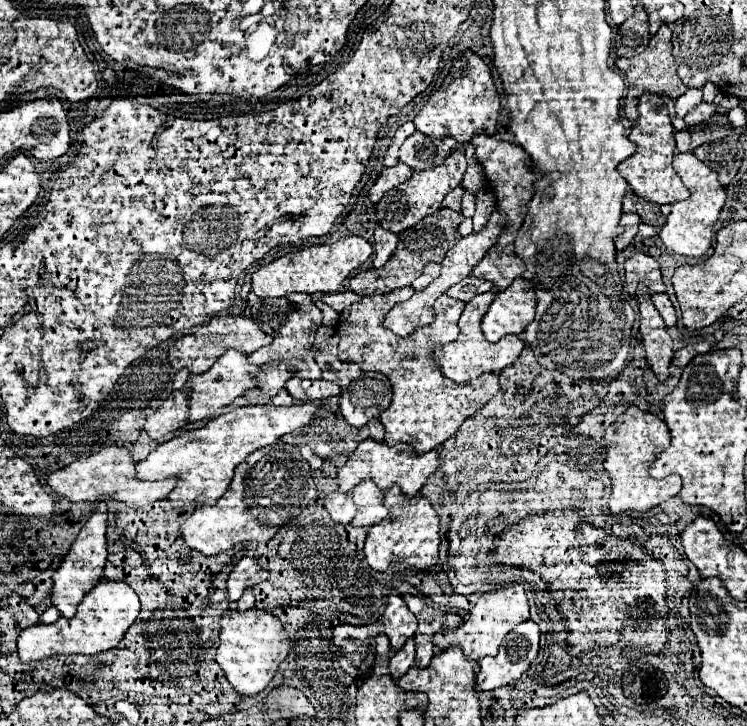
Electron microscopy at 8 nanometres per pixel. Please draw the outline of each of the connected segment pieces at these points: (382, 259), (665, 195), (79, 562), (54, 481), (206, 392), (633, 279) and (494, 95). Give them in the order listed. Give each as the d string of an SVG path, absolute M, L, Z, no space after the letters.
M376 228L376 232L374 232L374 262L372 262L374 268L382 268L390 260L390 256L394 254L394 250L398 246L398 240L400 238L396 234L392 234L384 228Z
M644 92L640 96L640 102L638 102L638 114L640 116L638 116L630 136L628 136L632 142L636 142L638 150L634 152L634 156L630 156L628 160L624 160L618 166L618 172L626 178L632 192L636 196L640 196L642 200L656 202L656 204L674 204L674 202L686 200L690 196L690 192L672 168L672 158L676 152L676 142L674 142L676 130L670 122L666 104L662 102L662 98L658 94Z
M94 512L86 524L82 526L80 534L72 542L66 558L62 560L60 568L54 572L54 588L52 588L52 606L58 608L58 612L64 618L74 618L78 604L84 600L84 596L102 580L106 564L106 514Z
M102 446L100 452L88 458L82 456L74 464L52 472L46 478L46 482L56 494L68 498L70 502L98 502L104 498L112 498L112 500L124 502L130 508L138 508L154 500L162 500L166 498L168 492L172 492L176 480L170 478L170 480L158 480L158 482L142 482L142 480L136 480L134 468L136 464L132 462L132 456L124 446Z
M226 350L206 374L190 374L184 388L178 392L174 390L170 394L170 398L166 398L164 404L152 416L146 418L146 422L144 422L146 434L152 440L160 440L168 432L176 432L190 422L210 418L216 410L232 404L238 396L242 396L248 388L252 388L252 384L254 384L254 380L250 378L252 372L256 372L256 366L248 364L248 358L242 352Z
M634 254L624 262L624 278L626 278L626 288L630 294L634 294L636 286L644 282L650 290L650 294L656 292L666 292L666 286L662 284L662 274L658 262L648 256L648 254Z
M464 52L460 58L454 60L450 76L444 84L428 98L420 114L414 118L418 132L430 138L452 136L460 144L470 142L476 134L492 136L496 132L496 122L500 114L500 96L496 84L492 80L490 68L472 52Z

